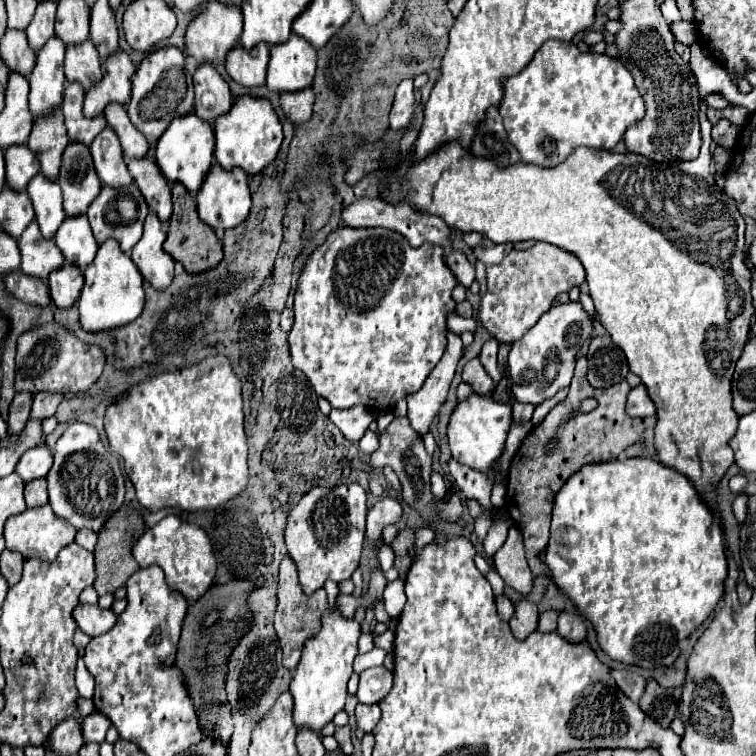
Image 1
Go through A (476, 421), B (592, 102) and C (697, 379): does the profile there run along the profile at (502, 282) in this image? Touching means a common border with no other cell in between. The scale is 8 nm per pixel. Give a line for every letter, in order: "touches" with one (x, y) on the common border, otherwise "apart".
A: apart
B: apart
C: touches (567, 252)

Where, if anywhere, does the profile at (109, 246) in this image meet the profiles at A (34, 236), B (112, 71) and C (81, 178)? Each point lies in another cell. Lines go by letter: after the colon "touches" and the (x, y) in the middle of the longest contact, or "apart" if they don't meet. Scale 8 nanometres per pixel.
A: apart
B: apart
C: apart

